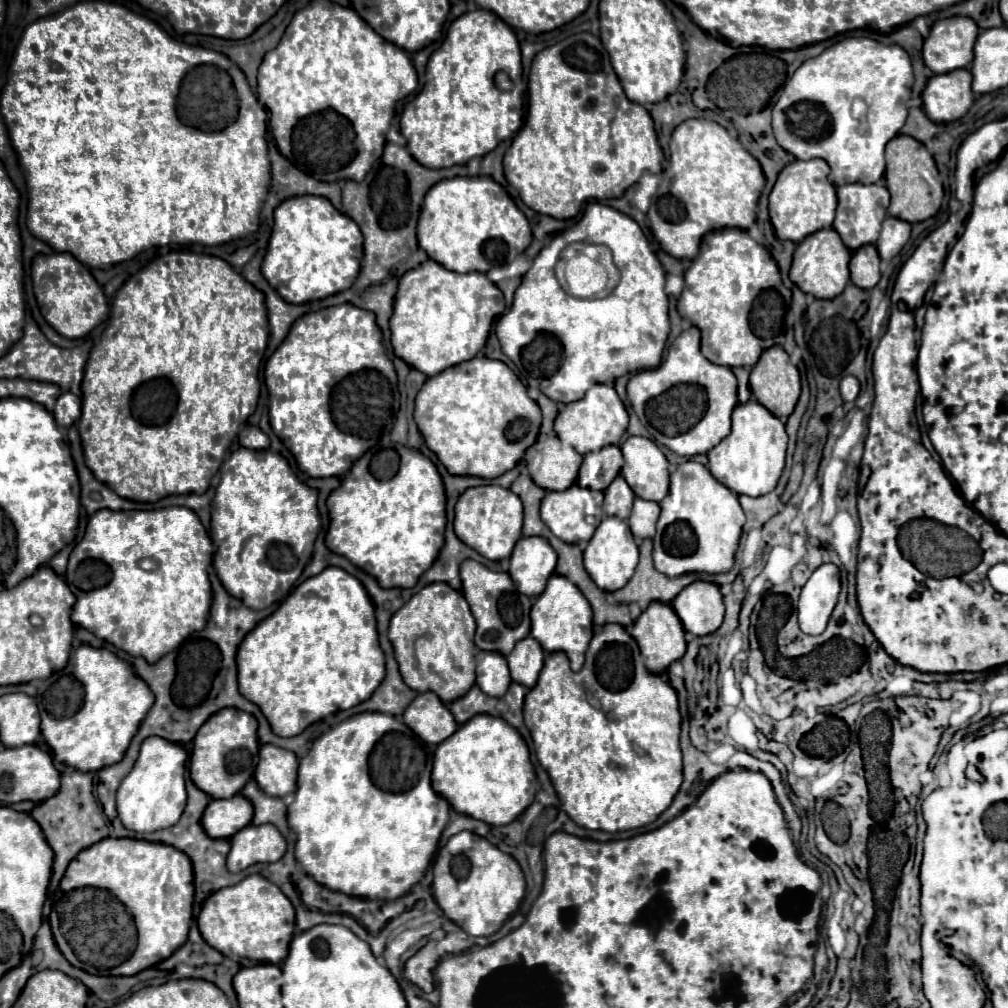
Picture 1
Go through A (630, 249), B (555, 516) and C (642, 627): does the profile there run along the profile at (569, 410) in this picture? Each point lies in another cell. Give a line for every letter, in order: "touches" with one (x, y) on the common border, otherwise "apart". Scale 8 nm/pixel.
A: touches (584, 392)
B: apart
C: apart

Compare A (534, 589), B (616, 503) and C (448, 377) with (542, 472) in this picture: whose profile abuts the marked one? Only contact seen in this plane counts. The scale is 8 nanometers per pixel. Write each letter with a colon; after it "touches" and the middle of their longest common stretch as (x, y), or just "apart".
A: apart
B: apart
C: touches (527, 450)

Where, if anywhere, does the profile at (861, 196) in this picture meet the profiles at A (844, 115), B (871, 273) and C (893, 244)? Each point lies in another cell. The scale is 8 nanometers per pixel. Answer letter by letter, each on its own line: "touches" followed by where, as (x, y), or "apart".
A: touches (859, 183)
B: touches (863, 245)
C: touches (881, 229)

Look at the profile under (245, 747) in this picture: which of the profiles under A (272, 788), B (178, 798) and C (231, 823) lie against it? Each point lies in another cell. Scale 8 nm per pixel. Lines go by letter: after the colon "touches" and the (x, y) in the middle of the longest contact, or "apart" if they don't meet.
A: touches (257, 761)
B: touches (187, 763)
C: touches (225, 798)

